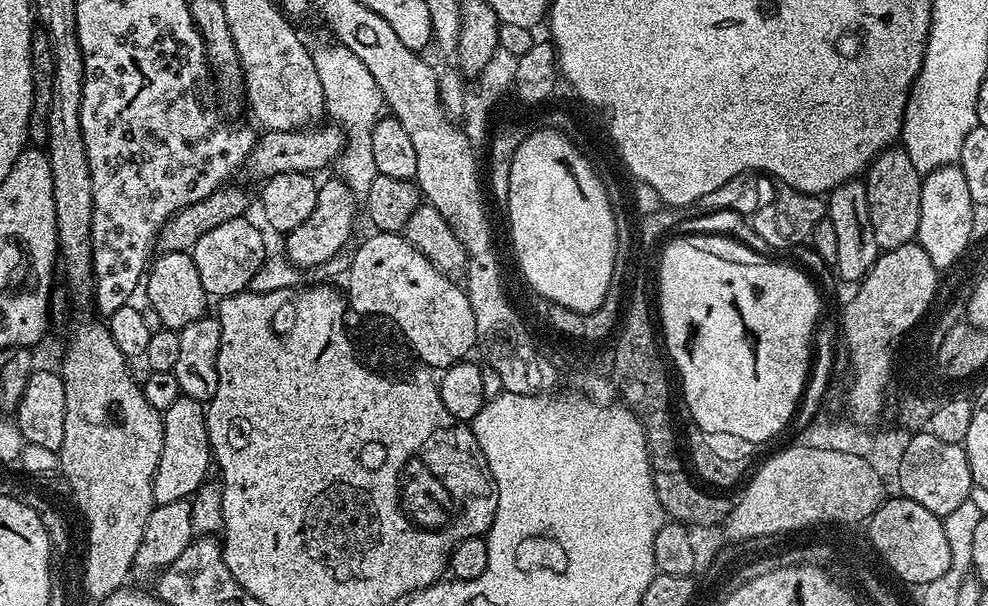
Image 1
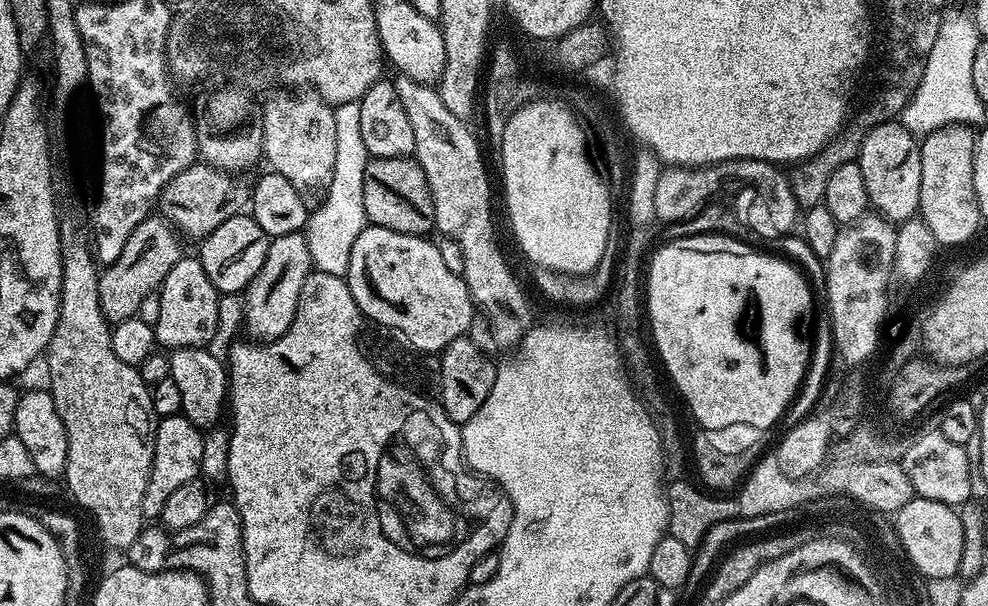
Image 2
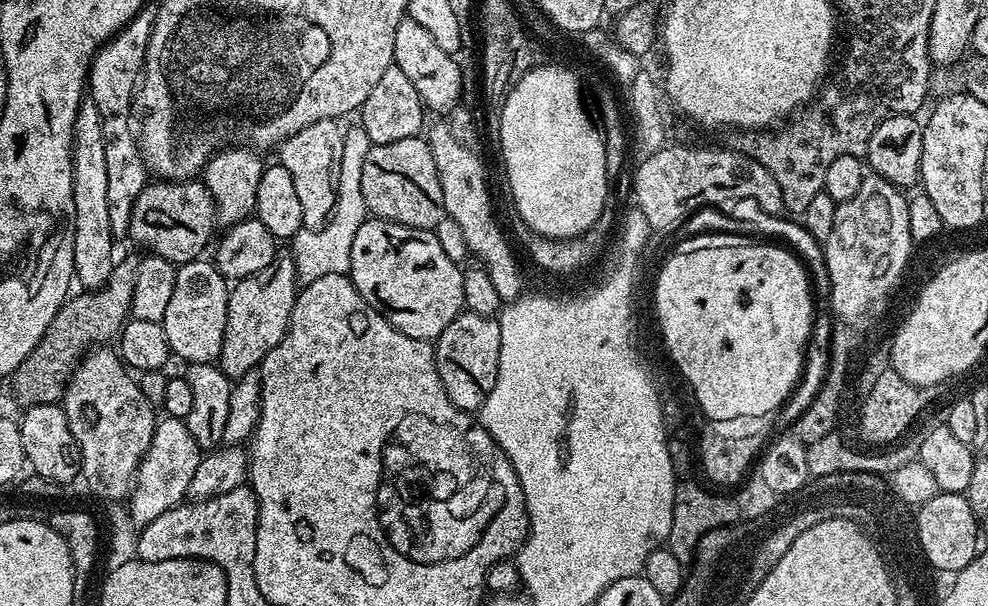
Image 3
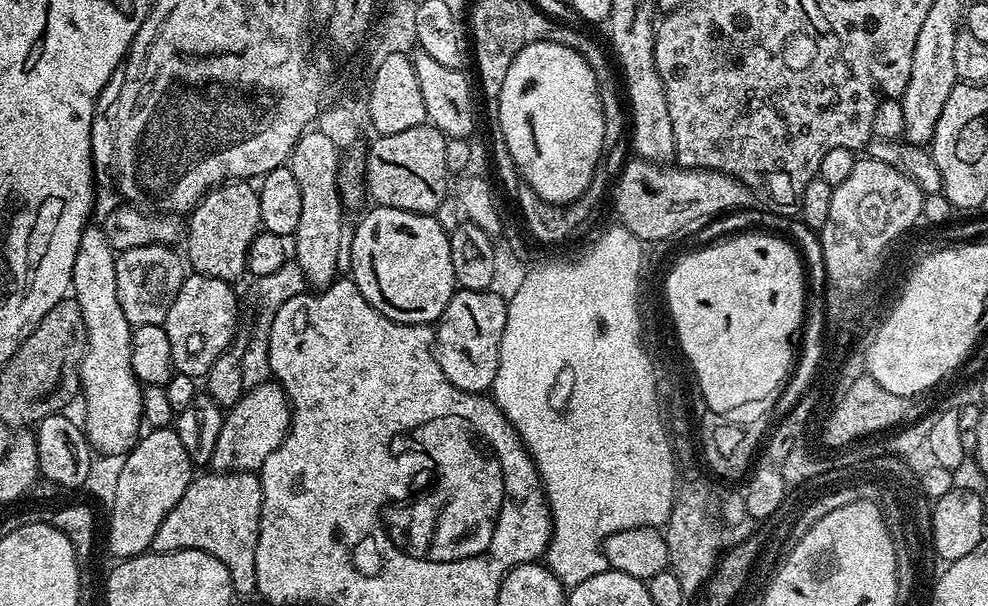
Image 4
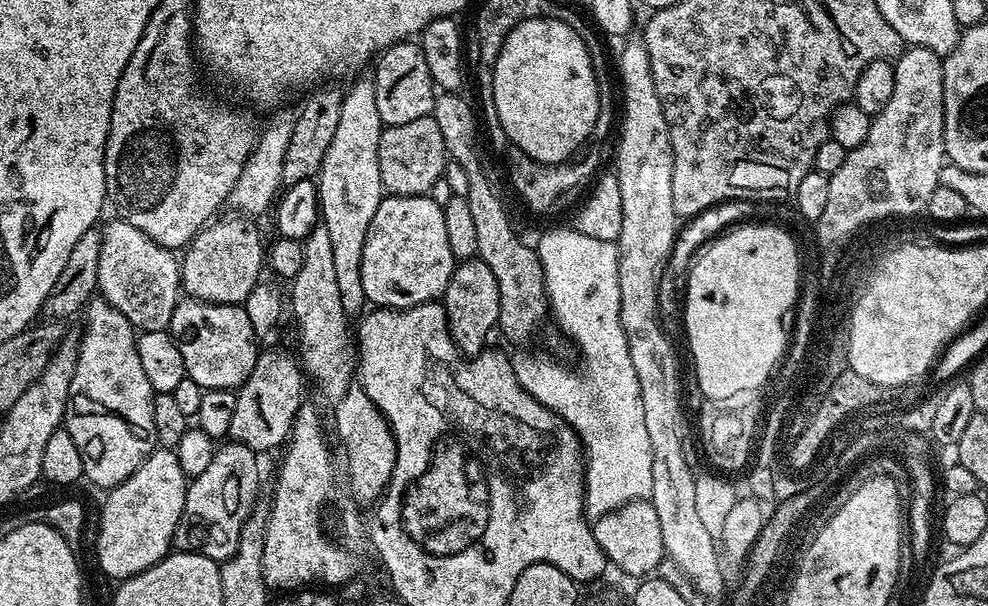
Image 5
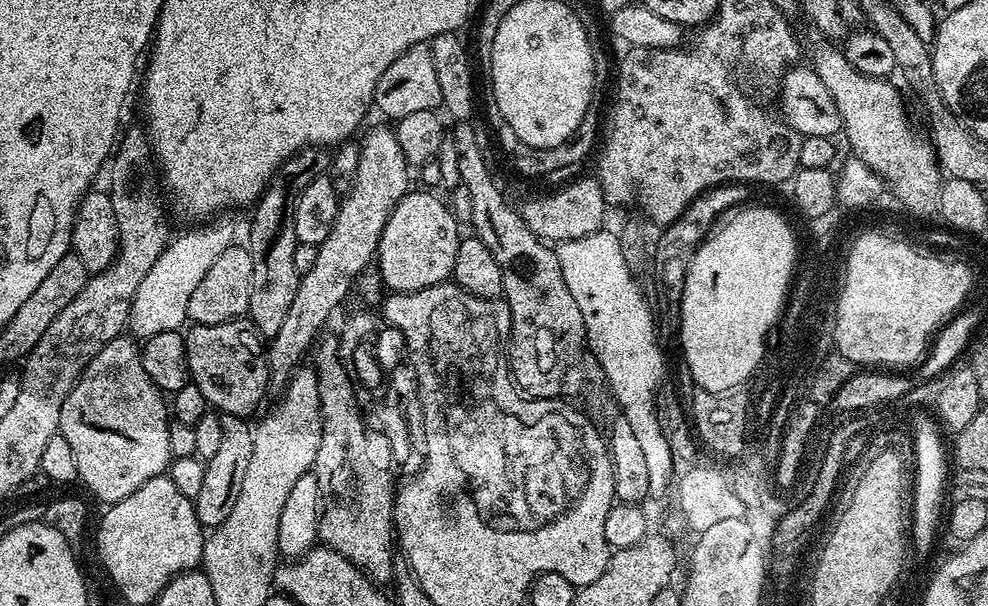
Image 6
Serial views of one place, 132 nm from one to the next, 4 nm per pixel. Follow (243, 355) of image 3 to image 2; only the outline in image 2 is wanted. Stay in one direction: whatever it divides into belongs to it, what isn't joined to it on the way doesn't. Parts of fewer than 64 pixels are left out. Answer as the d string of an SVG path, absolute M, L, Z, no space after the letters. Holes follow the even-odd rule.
M303 231L269 239L266 262L262 262L262 270L254 274L242 296L244 316L248 319L248 328L253 332L253 337L267 342L277 340L282 334L286 334L286 330L290 330L294 314L298 310L302 282L306 282L306 278L313 270L308 238Z

